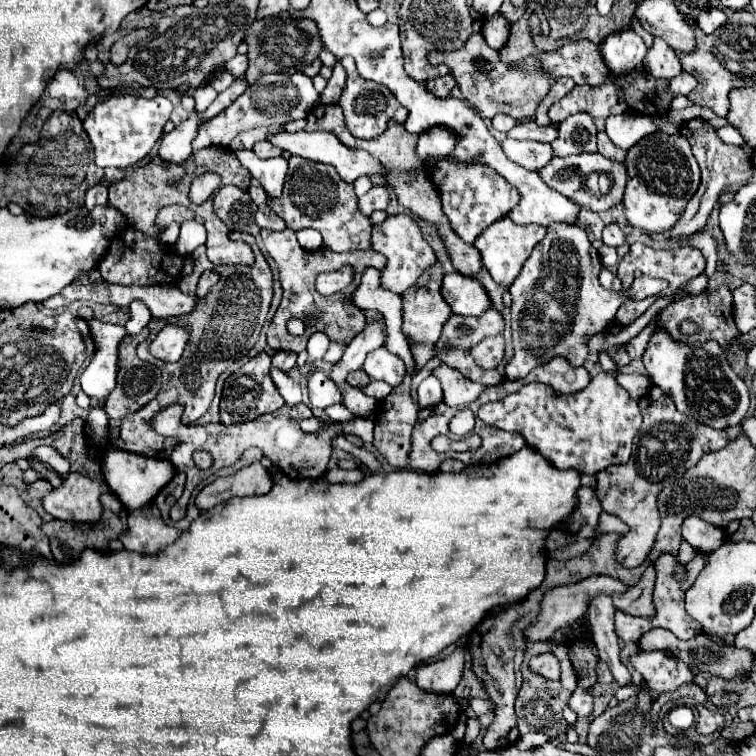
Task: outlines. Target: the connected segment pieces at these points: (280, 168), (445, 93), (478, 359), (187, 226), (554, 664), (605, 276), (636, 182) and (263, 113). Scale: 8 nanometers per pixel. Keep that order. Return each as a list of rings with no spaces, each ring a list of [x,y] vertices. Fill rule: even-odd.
[[[237,151],[237,159],[243,167],[249,169],[249,173],[261,181],[265,193],[269,197],[279,197],[287,173],[287,159],[283,157],[271,157],[271,159],[259,159],[253,151]]]
[[[449,73],[449,75],[445,75],[445,77],[425,81],[425,87],[427,87],[427,91],[431,91],[431,93],[437,95],[437,97],[449,97],[449,95],[451,95],[451,89],[455,87],[455,79],[453,79],[453,75]]]
[[[495,335],[495,337],[483,339],[469,353],[471,353],[473,361],[479,367],[483,367],[483,369],[495,369],[501,363],[501,359],[503,359],[503,351],[505,351],[505,339],[501,335]]]
[[[187,221],[181,225],[181,233],[179,233],[179,239],[175,243],[175,253],[185,257],[185,255],[193,253],[197,247],[205,245],[205,239],[207,239],[205,227],[197,221]]]
[[[549,651],[549,653],[543,653],[543,655],[537,655],[529,661],[529,667],[531,671],[547,677],[547,679],[559,679],[561,675],[561,667],[559,667],[559,659]]]
[[[603,269],[603,271],[601,271],[599,281],[601,281],[601,285],[603,285],[605,289],[611,289],[611,291],[619,291],[619,289],[621,289],[621,279],[619,279],[615,273],[611,273],[609,269]]]
[[[651,135],[639,141],[627,153],[627,189],[623,197],[625,217],[633,227],[643,231],[663,233],[671,229],[681,213],[685,211],[687,201],[699,189],[701,171],[691,153],[691,145],[683,135]]]
[[[267,73],[259,77],[253,85],[247,87],[247,91],[237,97],[223,113],[219,113],[215,119],[201,123],[199,133],[193,141],[193,149],[205,149],[211,145],[227,147],[235,135],[241,131],[257,129],[257,127],[269,127],[269,129],[281,129],[285,123],[295,119],[305,119],[307,113],[319,105],[319,93],[313,87],[313,81],[305,73],[295,75],[283,75],[283,73]]]

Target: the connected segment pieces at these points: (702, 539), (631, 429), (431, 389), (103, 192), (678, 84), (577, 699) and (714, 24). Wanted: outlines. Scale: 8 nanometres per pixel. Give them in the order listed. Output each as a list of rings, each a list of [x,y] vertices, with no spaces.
[[[687,517],[687,521],[683,521],[683,539],[699,553],[707,555],[723,545],[725,531],[699,517]]]
[[[599,373],[591,383],[571,395],[555,397],[543,383],[527,383],[521,391],[507,399],[487,403],[479,409],[479,419],[503,431],[517,431],[527,439],[527,445],[539,451],[549,463],[559,469],[577,469],[593,475],[609,465],[627,463],[633,439],[641,427],[641,411],[637,401],[617,385],[611,373]]]
[[[429,375],[417,389],[419,393],[419,407],[433,407],[433,405],[439,405],[443,401],[443,391],[441,391],[441,385],[439,381]]]
[[[105,183],[93,185],[85,195],[85,207],[93,209],[95,205],[107,205],[107,185]]]
[[[683,71],[679,77],[675,77],[675,79],[669,81],[669,91],[675,97],[677,95],[689,95],[695,89],[695,85],[697,85],[697,79],[693,75],[689,75],[689,73]]]
[[[577,687],[569,699],[569,707],[577,713],[577,717],[587,717],[593,709],[593,697],[587,693],[587,689]]]
[[[705,9],[697,17],[697,25],[701,27],[703,33],[713,33],[715,29],[719,29],[725,23],[725,19],[727,19],[725,11],[721,11],[721,9]]]

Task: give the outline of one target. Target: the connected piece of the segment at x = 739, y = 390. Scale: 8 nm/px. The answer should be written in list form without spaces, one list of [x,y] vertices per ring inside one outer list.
[[[655,329],[651,341],[643,353],[643,363],[653,385],[669,395],[679,413],[695,419],[713,429],[727,429],[739,425],[749,409],[747,385],[731,369],[721,345],[715,341],[707,343],[675,343],[667,333]]]

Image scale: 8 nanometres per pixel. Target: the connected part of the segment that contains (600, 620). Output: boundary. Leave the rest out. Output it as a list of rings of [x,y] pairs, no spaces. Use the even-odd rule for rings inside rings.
[[[599,593],[597,597],[593,597],[589,601],[587,613],[585,613],[585,617],[591,625],[593,643],[599,647],[599,657],[603,661],[607,661],[607,665],[609,665],[613,677],[619,681],[619,685],[625,685],[625,683],[629,683],[631,675],[619,659],[619,639],[613,629],[613,615],[615,615],[615,607],[611,603],[611,597],[605,593]]]

